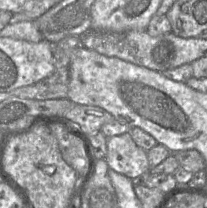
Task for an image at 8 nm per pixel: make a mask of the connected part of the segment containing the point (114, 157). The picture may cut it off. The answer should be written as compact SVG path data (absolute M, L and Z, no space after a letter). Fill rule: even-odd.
M129 132L107 138L104 159L115 172L132 180L142 179L151 169L147 151L134 142Z

